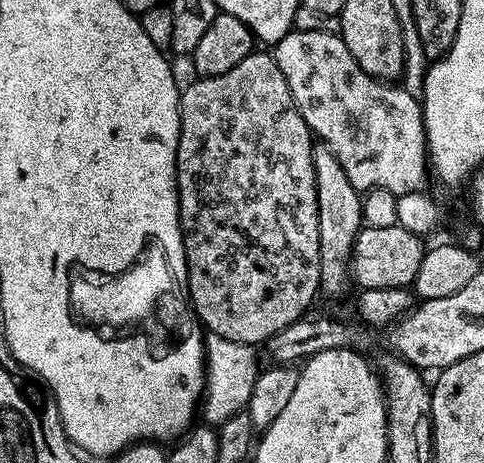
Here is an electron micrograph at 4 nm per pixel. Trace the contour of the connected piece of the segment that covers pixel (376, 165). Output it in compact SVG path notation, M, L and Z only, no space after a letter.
M293 29L274 46L273 54L307 127L341 161L341 169L345 169L356 189L366 193L380 187L398 197L414 195L426 188L423 186L427 175L429 179L429 160L420 100L414 99L402 86L364 73L339 34Z

